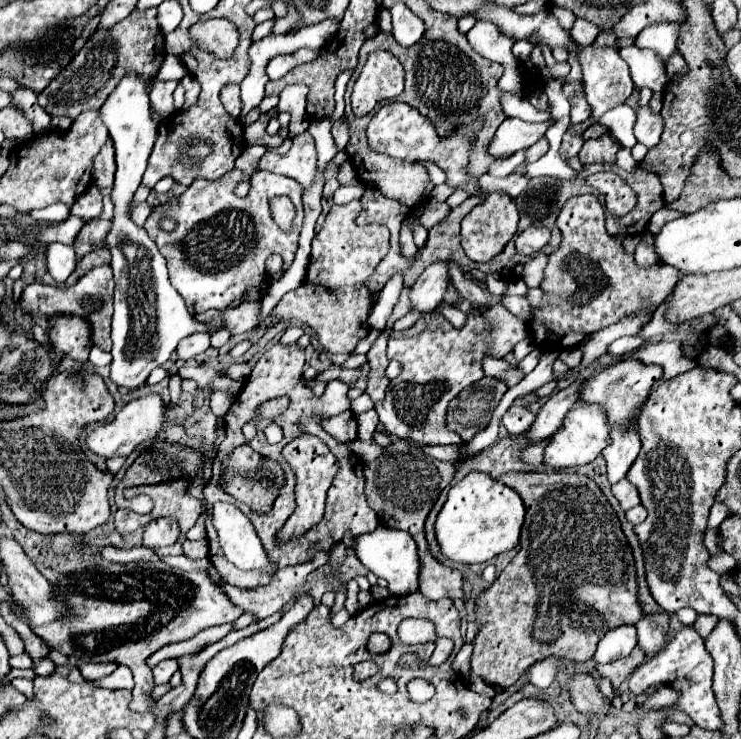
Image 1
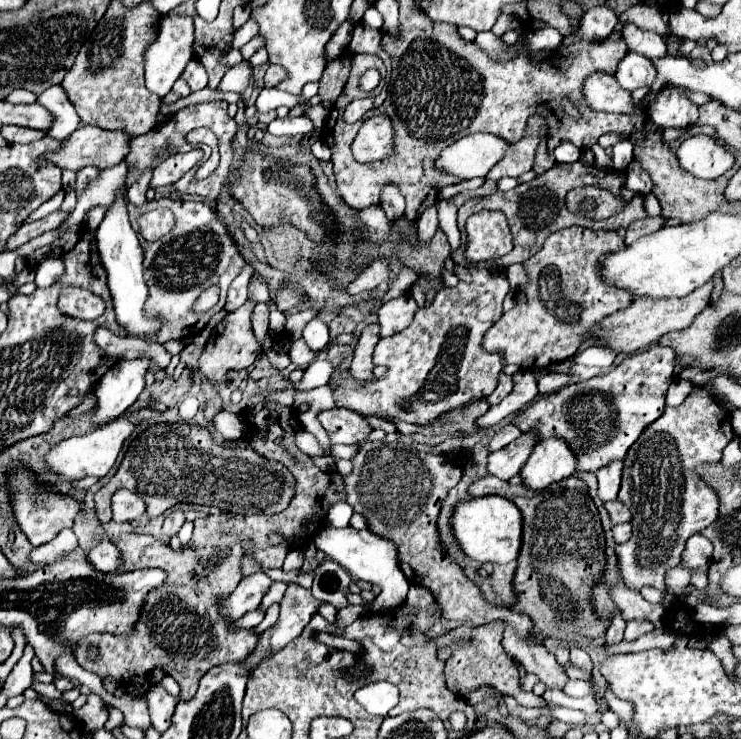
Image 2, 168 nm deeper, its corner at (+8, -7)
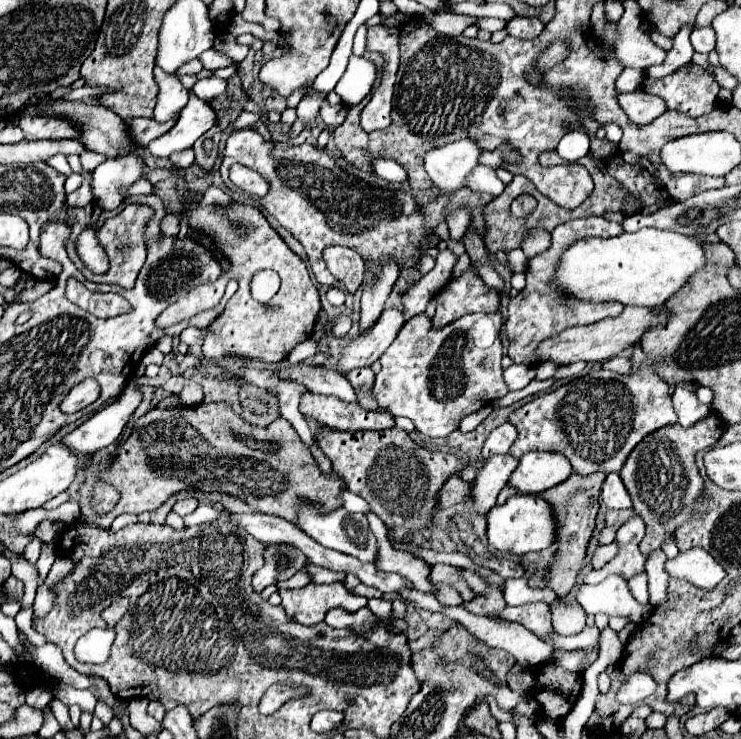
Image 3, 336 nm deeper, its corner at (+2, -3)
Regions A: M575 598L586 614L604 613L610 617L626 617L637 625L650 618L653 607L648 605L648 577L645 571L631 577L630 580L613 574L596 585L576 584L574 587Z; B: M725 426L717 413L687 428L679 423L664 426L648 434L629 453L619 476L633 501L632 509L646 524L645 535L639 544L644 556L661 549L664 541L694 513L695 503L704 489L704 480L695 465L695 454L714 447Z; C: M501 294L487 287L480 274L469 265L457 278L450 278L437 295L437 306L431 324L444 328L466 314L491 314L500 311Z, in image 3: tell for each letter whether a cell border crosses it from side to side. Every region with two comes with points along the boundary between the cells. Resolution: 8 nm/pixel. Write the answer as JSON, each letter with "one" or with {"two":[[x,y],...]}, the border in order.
{"A":{"two":[[628,580],[627,585],[630,593],[641,603],[647,605]]},"B":"one","C":"one"}

